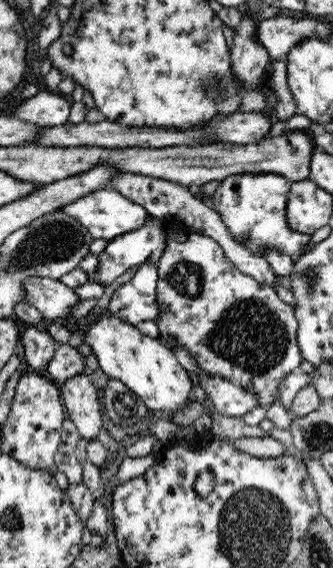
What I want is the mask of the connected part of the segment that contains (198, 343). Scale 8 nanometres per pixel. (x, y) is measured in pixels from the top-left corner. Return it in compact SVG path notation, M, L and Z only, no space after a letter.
M176 225L169 228L167 231L167 239L165 241L164 253L157 262L159 266L159 279L157 283L157 302L160 310L160 322L157 322L159 328L160 341L173 349L175 345L185 345L185 348L190 352L193 360L197 362L199 367L205 372L209 372L211 376L221 376L226 380L231 381L238 387L242 387L249 393L254 393L258 399L259 406L269 409L273 401L280 401L279 383L283 381L285 375L289 375L292 371L299 368L301 361L304 360L300 347L298 346L298 321L294 309L279 299L277 293L267 285L263 285L255 281L255 279L239 272L239 268L235 267L232 261L225 255L225 250L213 238L207 237L197 231L182 231L181 225Z

